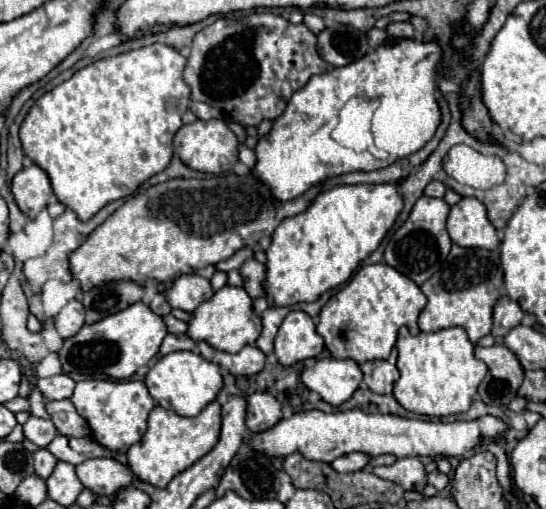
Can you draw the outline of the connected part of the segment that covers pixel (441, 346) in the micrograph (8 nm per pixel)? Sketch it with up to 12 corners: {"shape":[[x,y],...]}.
{"shape":[[464,328],[398,332],[396,400],[466,412],[488,368]]}

